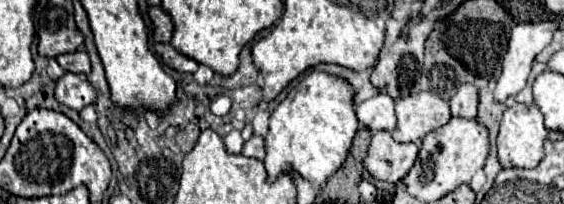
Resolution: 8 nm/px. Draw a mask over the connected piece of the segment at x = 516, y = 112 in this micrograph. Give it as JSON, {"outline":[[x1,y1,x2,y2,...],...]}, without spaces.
{"outline":[[511,102,501,118,499,134,497,134,497,156,503,168,535,168,543,160,543,142,547,138,547,130,543,124,543,114,535,104,519,104]]}

